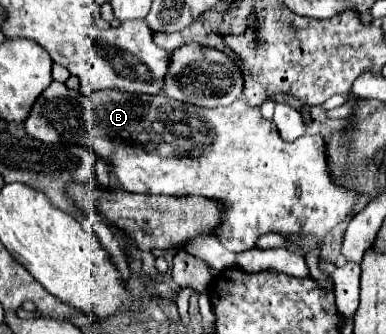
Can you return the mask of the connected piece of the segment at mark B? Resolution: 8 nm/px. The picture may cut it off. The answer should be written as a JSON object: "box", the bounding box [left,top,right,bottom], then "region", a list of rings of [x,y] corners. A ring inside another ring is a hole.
{"box":[23,82,357,252],"region":[[[51,82],[51,86],[35,100],[23,126],[31,138],[37,138],[45,144],[61,142],[91,148],[97,158],[109,164],[117,186],[125,192],[165,196],[199,194],[223,200],[227,204],[225,226],[221,226],[215,236],[231,252],[255,248],[259,236],[267,232],[277,232],[283,236],[313,232],[323,238],[333,226],[349,216],[349,210],[357,202],[357,194],[331,182],[321,136],[305,134],[295,142],[283,142],[275,124],[271,120],[263,120],[259,108],[251,108],[243,100],[237,100],[225,108],[209,110],[175,102],[163,94],[143,94],[141,110],[141,94],[99,90],[93,92],[93,98],[89,98],[81,90],[67,88],[63,82]]]}

